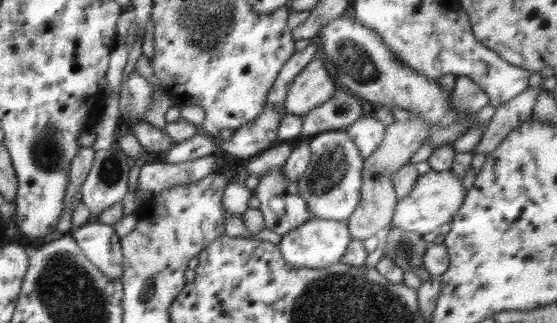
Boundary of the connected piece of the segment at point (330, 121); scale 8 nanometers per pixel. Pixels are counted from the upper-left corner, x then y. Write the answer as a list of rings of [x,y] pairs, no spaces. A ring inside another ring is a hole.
[[[339,88],[329,101],[303,116],[300,135],[315,136],[325,131],[345,130],[365,115],[361,100]]]

